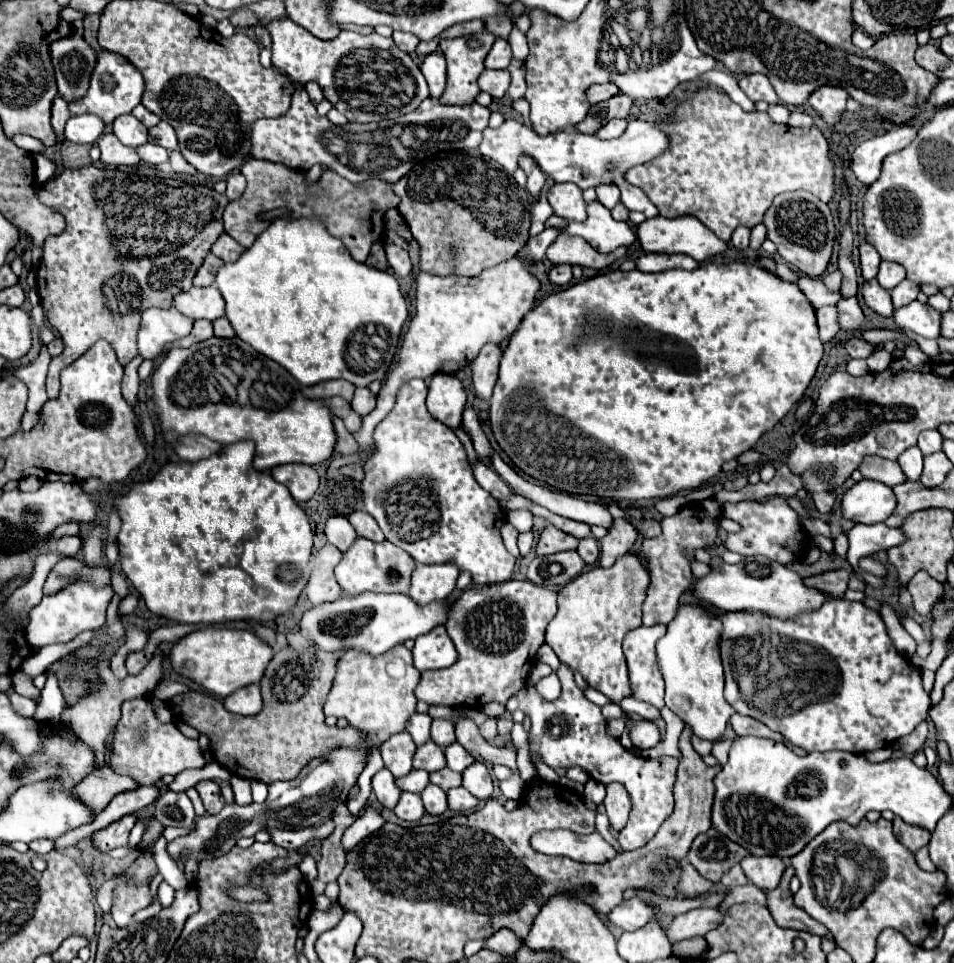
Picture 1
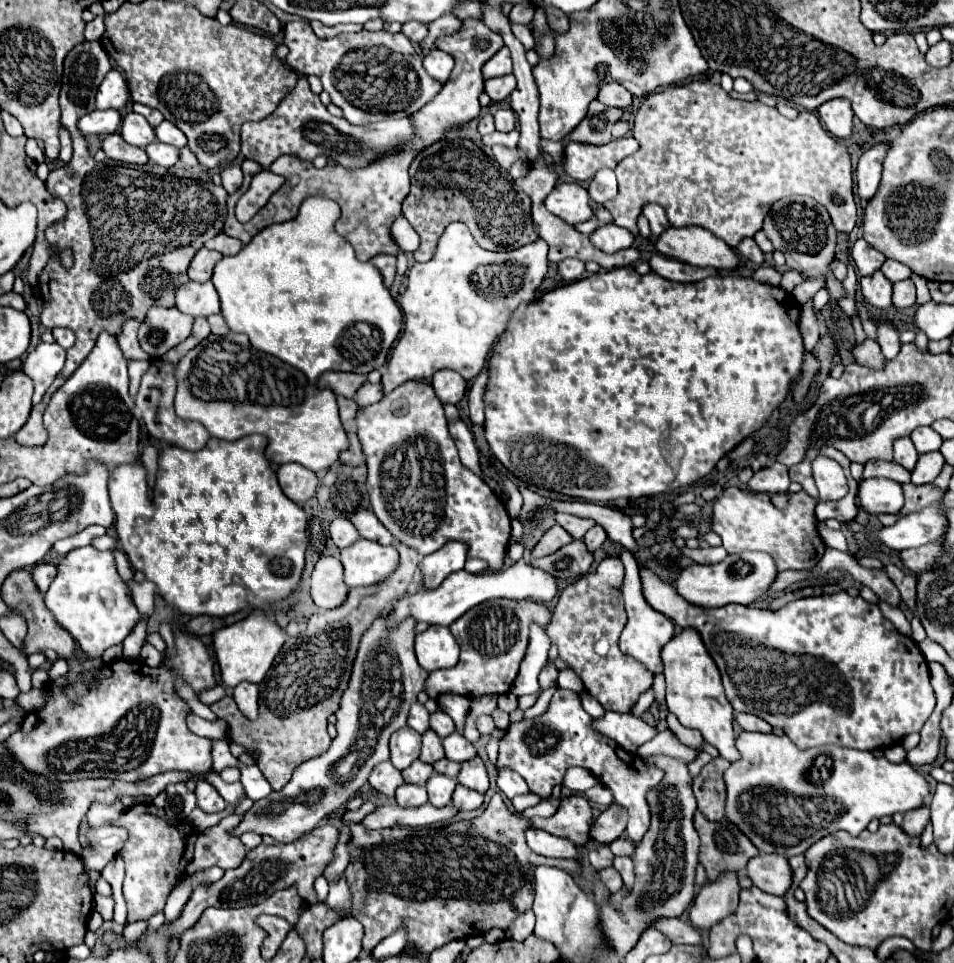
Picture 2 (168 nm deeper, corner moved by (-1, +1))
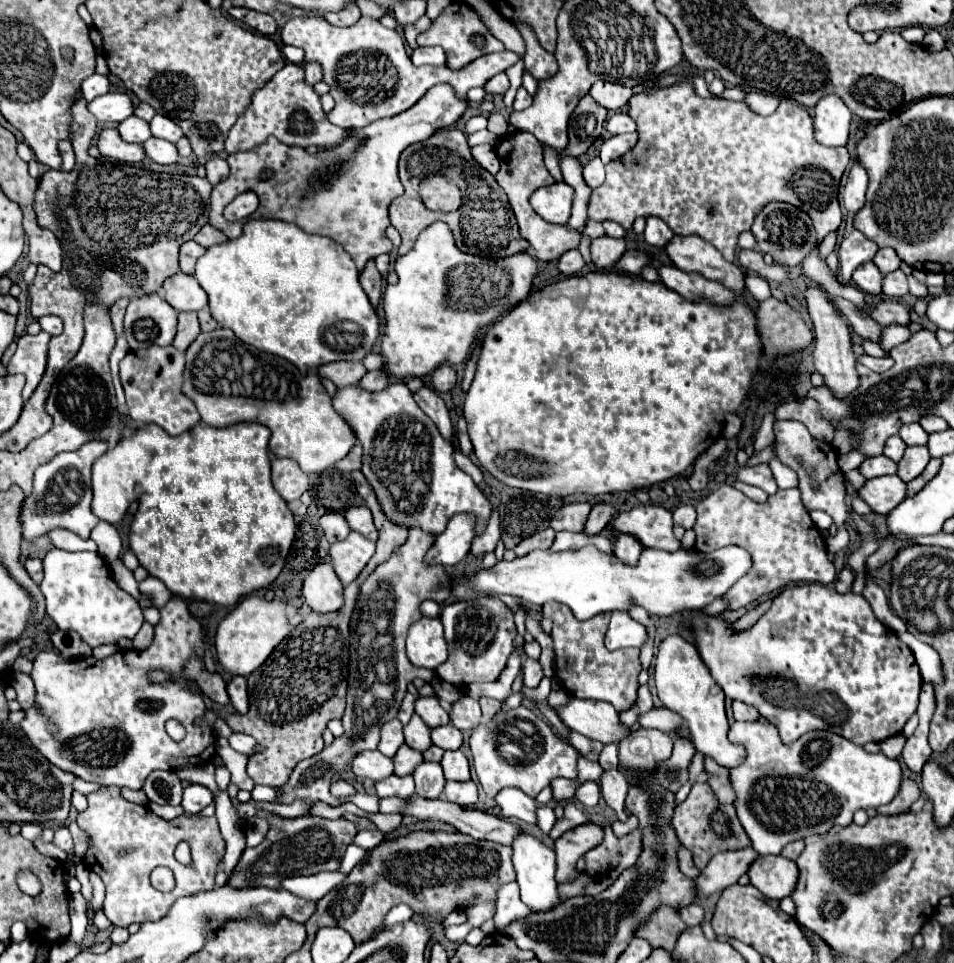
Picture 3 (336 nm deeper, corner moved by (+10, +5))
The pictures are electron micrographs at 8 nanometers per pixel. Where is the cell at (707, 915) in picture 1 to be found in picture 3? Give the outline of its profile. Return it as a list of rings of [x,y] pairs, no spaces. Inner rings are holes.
[[[753,847],[737,849],[737,851],[723,851],[717,853],[709,865],[701,871],[701,875],[695,879],[695,887],[699,895],[713,895],[717,891],[727,889],[729,885],[737,883],[741,875],[747,873],[749,865],[759,857],[759,853]]]

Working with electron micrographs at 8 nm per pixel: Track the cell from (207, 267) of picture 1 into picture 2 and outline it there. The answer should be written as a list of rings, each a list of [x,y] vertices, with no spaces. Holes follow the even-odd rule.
[[[202,247],[198,253],[196,253],[196,257],[192,259],[192,263],[190,263],[190,267],[188,267],[188,277],[192,279],[192,281],[208,281],[210,277],[212,277],[212,273],[214,273],[214,267],[216,267],[216,263],[222,259],[222,255],[218,253],[218,251],[210,251],[210,249],[206,249],[206,247]]]

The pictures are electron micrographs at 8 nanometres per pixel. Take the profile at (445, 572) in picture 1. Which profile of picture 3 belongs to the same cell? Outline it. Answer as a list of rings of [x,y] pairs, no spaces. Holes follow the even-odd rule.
[[[473,513],[453,515],[443,533],[435,539],[433,547],[427,553],[427,563],[433,565],[455,565],[471,549],[473,539],[477,537],[477,517]]]

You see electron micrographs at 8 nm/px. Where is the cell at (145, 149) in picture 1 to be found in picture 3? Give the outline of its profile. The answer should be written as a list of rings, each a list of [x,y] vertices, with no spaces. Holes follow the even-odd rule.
[[[151,137],[143,143],[145,147],[145,153],[149,159],[153,159],[155,163],[161,163],[161,165],[171,165],[171,163],[177,163],[179,155],[177,155],[177,149],[173,143],[165,141],[165,139],[157,139],[157,137]]]

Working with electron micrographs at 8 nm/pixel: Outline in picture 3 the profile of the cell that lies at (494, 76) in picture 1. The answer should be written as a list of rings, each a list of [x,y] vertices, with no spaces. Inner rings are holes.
[[[499,73],[499,75],[491,77],[491,81],[485,85],[485,91],[491,93],[491,95],[497,95],[497,93],[503,95],[507,89],[509,89],[509,79],[507,79],[505,73]]]

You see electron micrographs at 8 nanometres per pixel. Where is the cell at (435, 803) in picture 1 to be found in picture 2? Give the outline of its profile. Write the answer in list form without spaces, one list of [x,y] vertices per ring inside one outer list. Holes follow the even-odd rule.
[[[434,773],[426,783],[428,803],[434,805],[434,807],[446,807],[450,803],[450,799],[452,799],[454,787],[456,787],[456,779]]]

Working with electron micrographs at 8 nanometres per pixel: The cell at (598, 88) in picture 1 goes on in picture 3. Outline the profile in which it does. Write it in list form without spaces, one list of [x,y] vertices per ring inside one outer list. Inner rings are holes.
[[[597,81],[589,95],[605,109],[621,109],[623,105],[627,105],[627,101],[631,99],[633,95],[633,89],[629,87],[623,87],[623,85],[617,85],[617,83],[609,83],[609,81]]]

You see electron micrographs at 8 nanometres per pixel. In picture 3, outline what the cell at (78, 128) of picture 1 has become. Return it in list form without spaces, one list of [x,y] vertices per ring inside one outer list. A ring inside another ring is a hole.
[[[107,93],[97,97],[87,109],[97,117],[101,123],[121,123],[129,115],[133,115],[133,99],[129,93]]]

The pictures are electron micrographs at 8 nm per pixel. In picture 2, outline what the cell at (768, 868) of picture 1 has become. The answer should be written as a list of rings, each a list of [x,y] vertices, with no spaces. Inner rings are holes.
[[[758,855],[748,861],[746,873],[756,887],[766,893],[782,897],[792,883],[792,871],[786,857],[780,855]]]

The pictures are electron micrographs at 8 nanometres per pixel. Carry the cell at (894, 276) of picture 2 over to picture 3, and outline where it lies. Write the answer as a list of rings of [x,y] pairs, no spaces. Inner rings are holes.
[[[883,247],[883,249],[879,249],[879,251],[877,251],[877,255],[875,255],[873,263],[879,267],[879,271],[881,271],[883,275],[887,275],[887,273],[891,273],[891,271],[899,269],[901,259],[897,257],[897,253],[895,253],[891,247]]]

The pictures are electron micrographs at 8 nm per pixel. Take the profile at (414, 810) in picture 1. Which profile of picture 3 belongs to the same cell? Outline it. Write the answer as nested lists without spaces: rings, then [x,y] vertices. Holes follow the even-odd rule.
[[[391,775],[383,781],[377,783],[377,797],[383,799],[383,797],[409,797],[415,793],[415,783],[413,783],[413,775],[407,775],[407,777],[397,777],[397,775]]]

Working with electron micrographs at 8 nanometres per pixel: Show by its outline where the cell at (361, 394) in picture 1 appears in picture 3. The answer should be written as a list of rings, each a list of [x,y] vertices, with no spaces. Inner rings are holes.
[[[377,369],[377,371],[369,371],[361,381],[359,385],[367,391],[383,391],[387,385],[389,385],[389,375],[383,371],[383,369]]]

